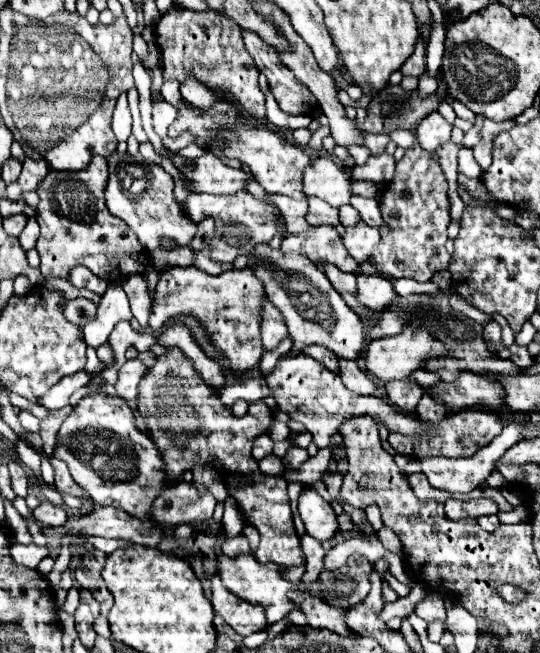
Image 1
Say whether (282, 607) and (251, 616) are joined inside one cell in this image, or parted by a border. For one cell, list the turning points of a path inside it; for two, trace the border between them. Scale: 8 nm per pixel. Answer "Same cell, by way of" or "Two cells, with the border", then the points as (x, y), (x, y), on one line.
Two cells, with the border (215, 573), (220, 576), (224, 588), (227, 588), (233, 595), (236, 595), (237, 599), (242, 599), (245, 600), (245, 603), (262, 607), (269, 625)

